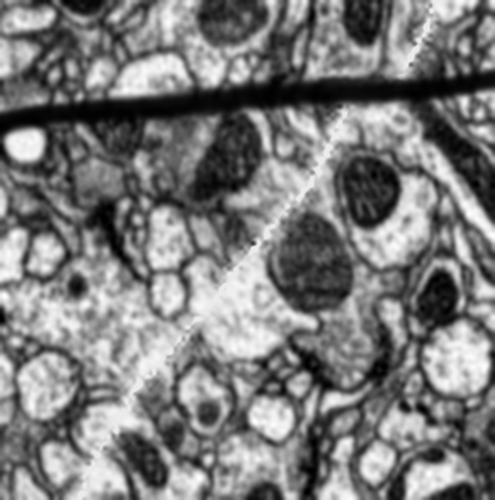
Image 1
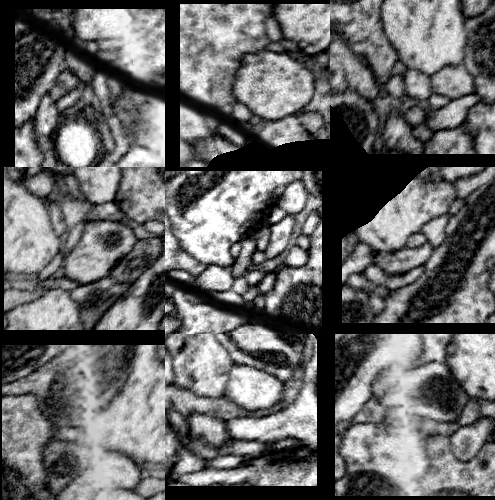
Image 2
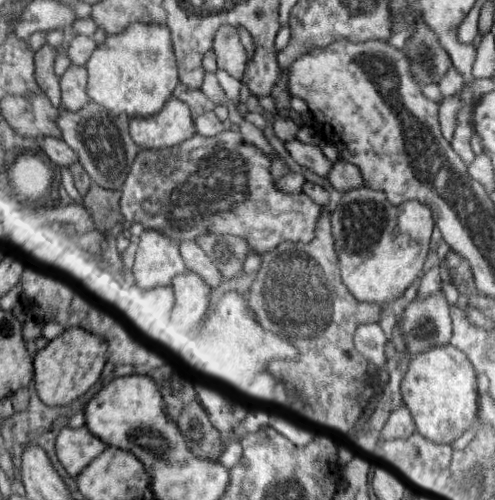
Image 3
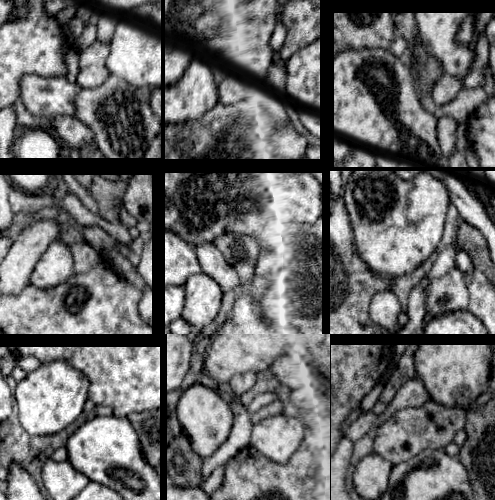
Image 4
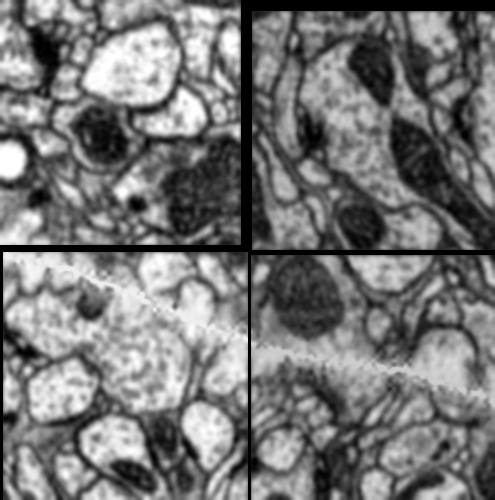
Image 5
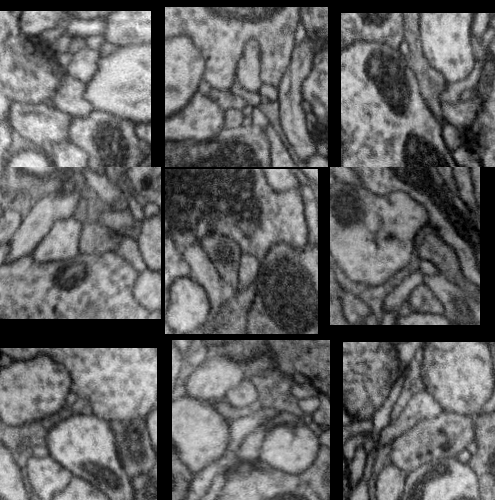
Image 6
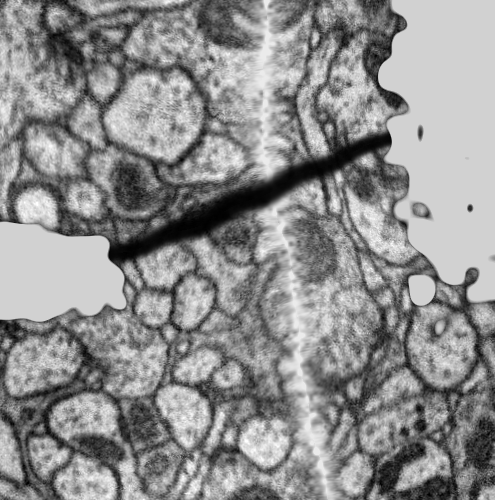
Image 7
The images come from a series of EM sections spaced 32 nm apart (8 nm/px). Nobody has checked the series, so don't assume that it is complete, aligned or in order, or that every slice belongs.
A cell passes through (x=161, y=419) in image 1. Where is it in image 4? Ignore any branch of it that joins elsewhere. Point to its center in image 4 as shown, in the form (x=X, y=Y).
(x=185, y=465)

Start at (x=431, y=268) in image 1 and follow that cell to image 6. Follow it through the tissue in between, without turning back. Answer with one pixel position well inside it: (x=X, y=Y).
(x=423, y=301)

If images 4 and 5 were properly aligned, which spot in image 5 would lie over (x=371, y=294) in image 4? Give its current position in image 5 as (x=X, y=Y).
(x=367, y=313)

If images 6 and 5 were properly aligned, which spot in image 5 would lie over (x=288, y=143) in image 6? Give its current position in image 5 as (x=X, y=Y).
(x=282, y=153)

